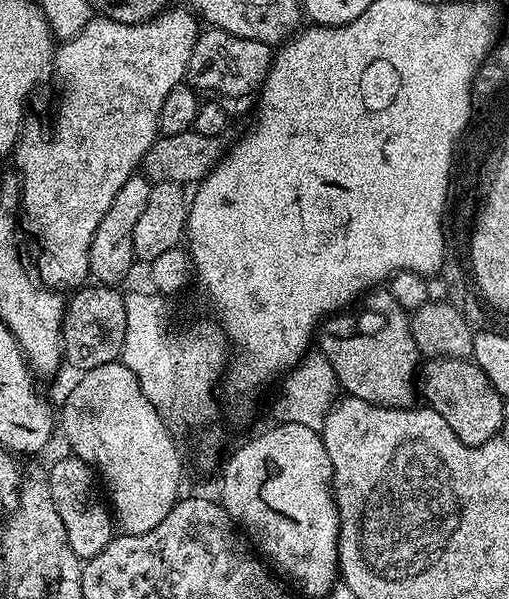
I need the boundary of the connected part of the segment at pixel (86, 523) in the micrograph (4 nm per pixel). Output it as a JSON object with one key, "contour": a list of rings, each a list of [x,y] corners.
{"contour":[[[73,455],[60,457],[46,472],[46,480],[50,487],[50,499],[54,499],[54,507],[58,507],[58,515],[62,518],[62,527],[66,527],[66,539],[74,551],[82,559],[98,555],[114,536],[113,513],[102,492],[101,482],[95,469],[83,459]]]}

